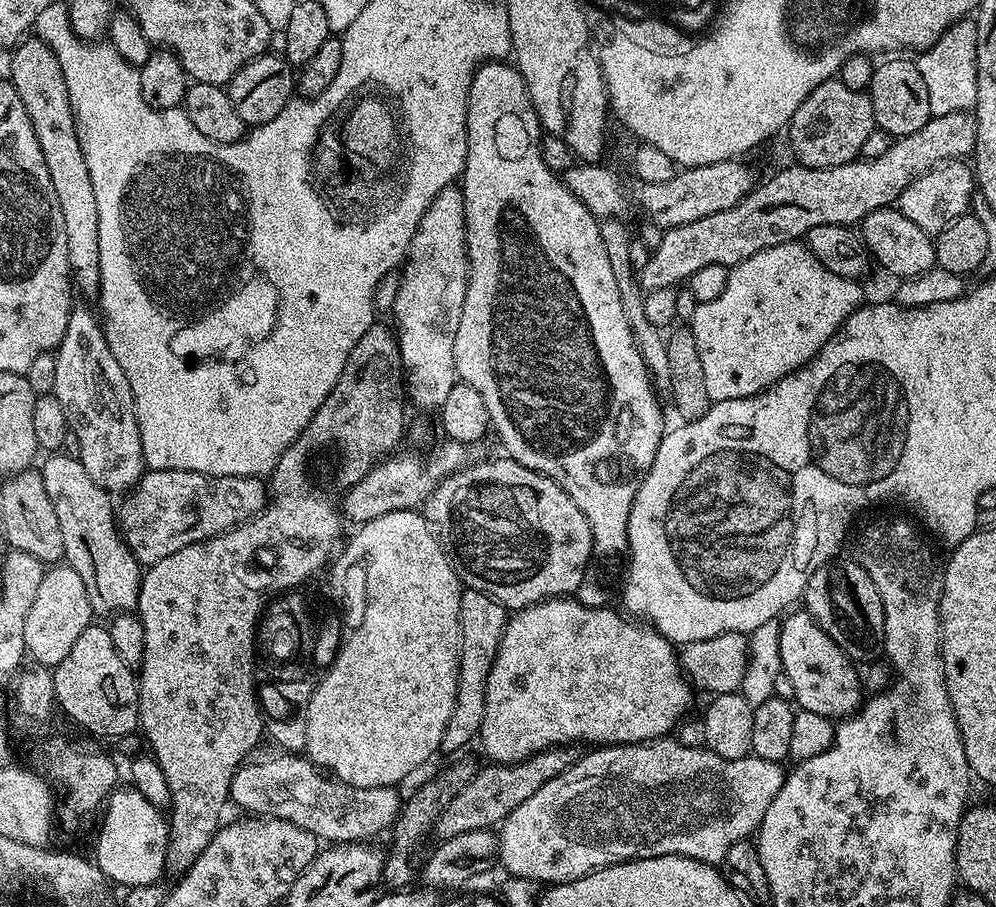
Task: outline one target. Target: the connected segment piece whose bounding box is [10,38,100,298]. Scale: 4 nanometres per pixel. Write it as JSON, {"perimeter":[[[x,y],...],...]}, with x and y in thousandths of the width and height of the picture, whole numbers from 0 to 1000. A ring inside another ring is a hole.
{"perimeter":[[[39,42],[21,44],[11,62],[12,94],[14,99],[18,99],[18,108],[22,108],[30,139],[34,139],[38,165],[42,165],[46,187],[50,187],[50,201],[58,214],[58,229],[62,232],[62,245],[66,249],[70,308],[79,325],[81,322],[84,326],[99,327],[98,222],[94,218],[94,201],[90,201],[90,187],[86,187],[86,174],[82,170],[76,128],[72,123],[70,104],[66,99],[66,86],[62,86],[62,73],[58,73],[58,64],[54,64],[52,53]]]}

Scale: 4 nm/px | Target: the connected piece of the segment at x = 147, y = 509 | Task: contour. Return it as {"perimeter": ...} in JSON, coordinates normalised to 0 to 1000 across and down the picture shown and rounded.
{"perimeter":[[[191,518],[146,519],[118,556],[118,581],[124,600],[143,624],[191,602],[230,587],[256,571],[271,550],[266,530],[259,525],[208,525]]]}

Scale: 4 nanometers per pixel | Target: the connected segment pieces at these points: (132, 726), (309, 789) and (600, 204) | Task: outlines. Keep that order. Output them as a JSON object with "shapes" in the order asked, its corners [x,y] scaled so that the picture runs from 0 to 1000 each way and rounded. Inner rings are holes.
{"shapes":[[[[93,686],[74,707],[74,713],[70,716],[70,721],[58,730],[52,741],[52,755],[56,766],[55,775],[77,798],[80,803],[85,803],[92,811],[129,811],[134,806],[138,806],[141,796],[141,779],[139,778],[139,745],[134,738],[118,725],[114,717],[114,708],[110,708],[110,699],[107,691],[98,690]]],[[[280,831],[274,838],[261,838],[258,842],[246,840],[235,853],[231,867],[231,882],[234,888],[246,891],[246,896],[255,900],[268,900],[275,904],[295,906],[303,915],[317,922],[318,927],[333,931],[352,931],[354,928],[369,928],[382,916],[393,914],[402,899],[404,878],[397,868],[393,869],[360,869],[343,864],[332,854],[326,853],[316,846],[312,838],[302,836],[297,831]]],[[[746,175],[726,176],[700,185],[687,185],[680,189],[672,198],[656,201],[632,196],[626,198],[602,179],[578,179],[575,185],[564,190],[566,203],[603,244],[619,240],[631,240],[635,229],[644,234],[646,241],[657,249],[668,254],[680,251],[693,245],[701,245],[701,240],[713,240],[713,236],[721,236],[721,232],[733,232],[745,218],[755,213],[761,202],[761,195],[747,182]]]]}

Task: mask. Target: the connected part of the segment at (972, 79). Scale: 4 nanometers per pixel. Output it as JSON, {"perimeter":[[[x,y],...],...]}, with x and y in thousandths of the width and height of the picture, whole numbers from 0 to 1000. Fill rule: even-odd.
{"perimeter":[[[976,20],[961,22],[933,53],[927,54],[918,69],[930,99],[934,104],[934,121],[937,128],[949,128],[980,118],[980,23]]]}

